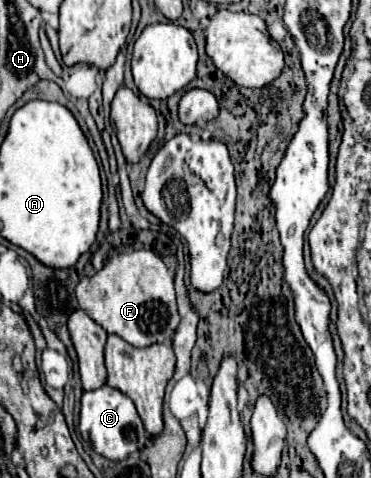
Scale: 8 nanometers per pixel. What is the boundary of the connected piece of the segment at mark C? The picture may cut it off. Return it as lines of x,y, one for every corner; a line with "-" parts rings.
107,384
97,390
83,392
79,432
87,442
91,442
91,446
97,454
101,454
113,462
121,462
129,454
141,450
141,446
145,446
145,442
149,438
139,414
137,414
135,404
123,392
119,392

